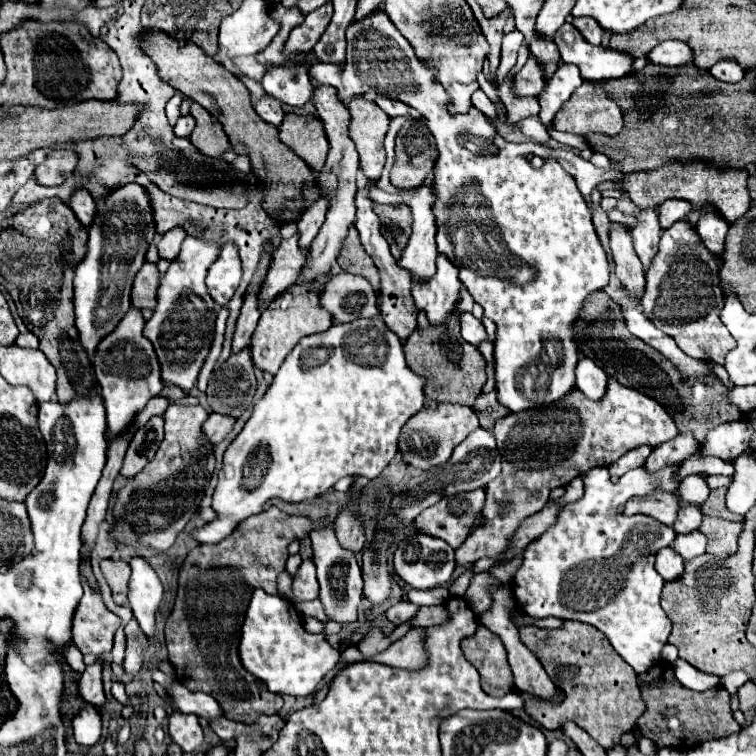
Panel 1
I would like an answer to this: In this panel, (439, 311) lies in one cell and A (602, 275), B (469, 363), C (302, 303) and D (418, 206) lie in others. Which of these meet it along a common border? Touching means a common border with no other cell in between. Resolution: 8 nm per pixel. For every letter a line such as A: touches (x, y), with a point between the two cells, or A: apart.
A: touches (453, 264)
B: touches (430, 322)
C: apart
D: touches (431, 277)

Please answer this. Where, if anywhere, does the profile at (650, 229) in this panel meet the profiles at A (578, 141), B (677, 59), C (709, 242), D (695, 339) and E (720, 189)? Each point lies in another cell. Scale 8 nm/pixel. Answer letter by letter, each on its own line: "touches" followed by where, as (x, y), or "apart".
A: apart
B: apart
C: apart
D: touches (656, 252)
E: touches (648, 208)

